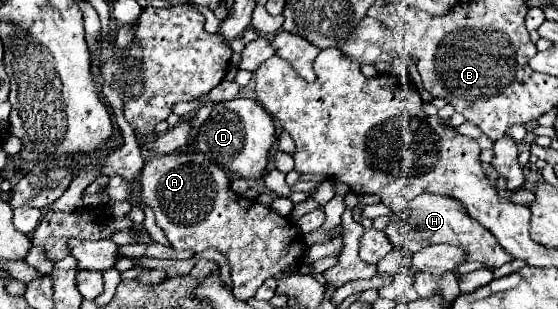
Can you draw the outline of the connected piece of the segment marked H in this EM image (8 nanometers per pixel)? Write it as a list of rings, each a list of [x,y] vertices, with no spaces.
[[[424,193],[416,199],[412,199],[402,213],[392,215],[384,233],[388,235],[388,239],[392,241],[394,247],[406,249],[406,251],[418,251],[428,243],[432,243],[432,245],[434,243],[448,243],[448,245],[460,247],[468,255],[466,261],[478,261],[478,263],[492,267],[492,269],[512,261],[512,255],[508,255],[500,247],[498,239],[482,223],[472,219],[460,201],[446,197],[446,195]]]

